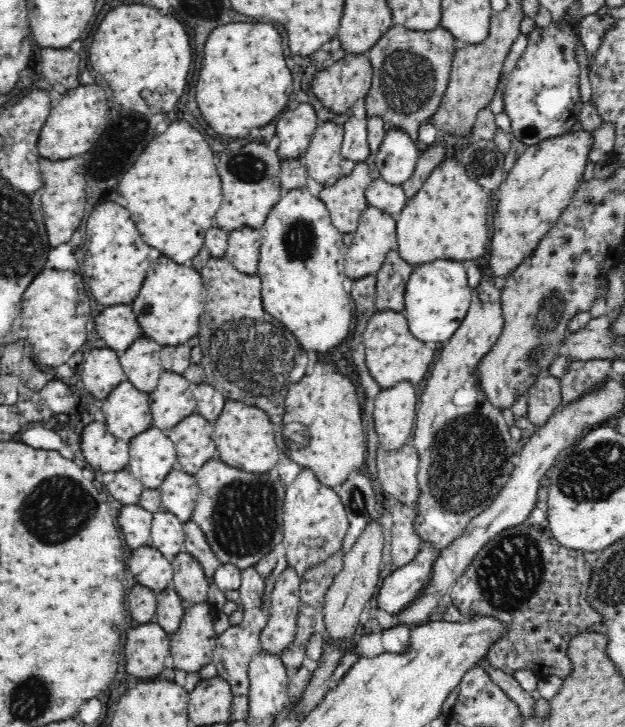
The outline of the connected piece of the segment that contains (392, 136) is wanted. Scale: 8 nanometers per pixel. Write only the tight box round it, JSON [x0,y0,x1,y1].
[370,128,421,184]

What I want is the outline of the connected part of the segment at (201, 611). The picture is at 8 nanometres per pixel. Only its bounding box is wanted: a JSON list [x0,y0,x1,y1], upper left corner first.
[169,600,218,672]

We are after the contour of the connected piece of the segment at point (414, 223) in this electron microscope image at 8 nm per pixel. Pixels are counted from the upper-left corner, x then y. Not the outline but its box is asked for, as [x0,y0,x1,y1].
[396,160,491,266]

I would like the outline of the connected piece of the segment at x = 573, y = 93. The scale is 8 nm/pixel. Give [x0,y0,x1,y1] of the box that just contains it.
[503,17,582,147]

